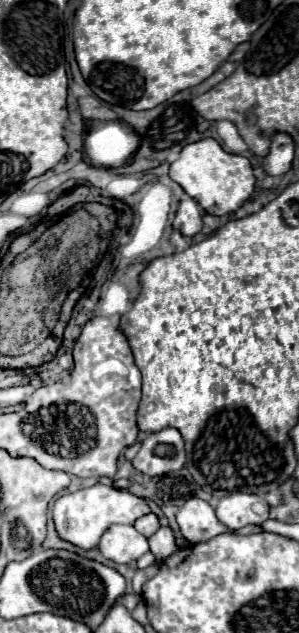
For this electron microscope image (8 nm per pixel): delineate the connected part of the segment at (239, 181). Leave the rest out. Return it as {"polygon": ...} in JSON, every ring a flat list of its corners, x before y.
{"polygon":[[206,138,182,148,180,158,170,164,170,178,178,182,184,192,212,216,236,212,246,200,250,200,256,186,250,160,224,152,214,138]]}

